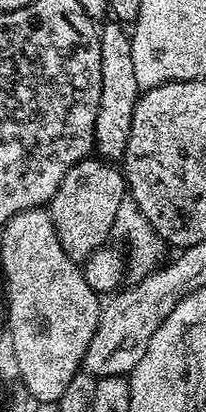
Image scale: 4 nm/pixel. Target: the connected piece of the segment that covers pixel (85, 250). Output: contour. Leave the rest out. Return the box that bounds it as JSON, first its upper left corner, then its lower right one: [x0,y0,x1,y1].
[49,159,125,263]

